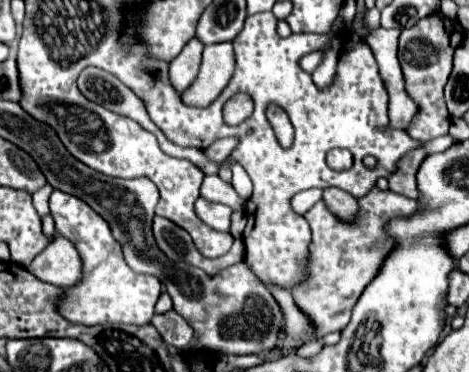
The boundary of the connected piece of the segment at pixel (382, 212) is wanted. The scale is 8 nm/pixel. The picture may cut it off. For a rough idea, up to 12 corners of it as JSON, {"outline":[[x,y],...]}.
{"outline":[[372,188],[358,224],[322,200],[310,278],[294,288],[318,338],[346,328],[360,294],[394,250],[386,222],[416,200]]}

